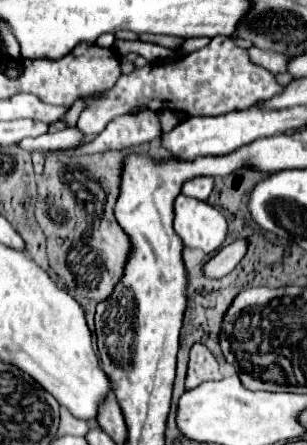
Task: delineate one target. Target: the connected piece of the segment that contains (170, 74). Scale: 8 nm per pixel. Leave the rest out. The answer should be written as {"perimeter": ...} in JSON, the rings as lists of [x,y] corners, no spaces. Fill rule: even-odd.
{"perimeter":[[[213,37],[207,47],[191,55],[169,63],[149,63],[129,75],[121,75],[109,91],[103,91],[97,99],[87,99],[87,107],[81,111],[77,127],[85,135],[97,135],[113,117],[131,113],[139,105],[147,105],[153,111],[169,107],[171,111],[181,111],[185,115],[221,115],[247,109],[261,99],[273,97],[281,89],[283,87],[277,85],[273,73],[249,61],[245,49],[237,47],[229,37]]]}

